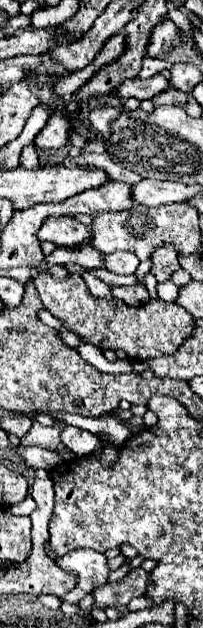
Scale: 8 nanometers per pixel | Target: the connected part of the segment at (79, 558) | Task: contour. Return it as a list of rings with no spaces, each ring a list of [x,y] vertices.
[[[84,548],[84,550],[70,552],[66,556],[60,556],[56,560],[58,560],[60,568],[64,568],[66,572],[74,572],[78,576],[78,584],[76,584],[74,592],[68,592],[62,598],[62,600],[66,600],[70,604],[78,604],[84,596],[92,594],[94,588],[108,582],[108,576],[110,576],[108,560],[100,552]]]

